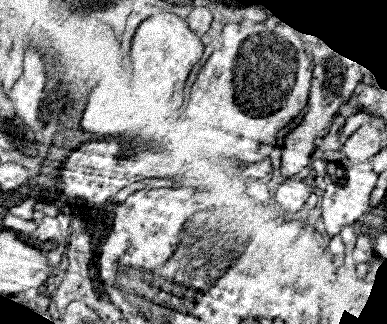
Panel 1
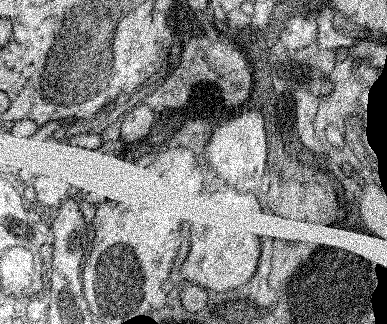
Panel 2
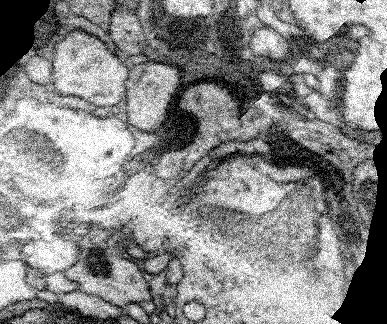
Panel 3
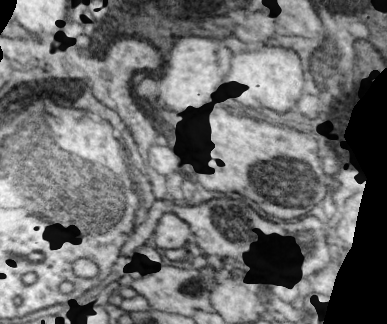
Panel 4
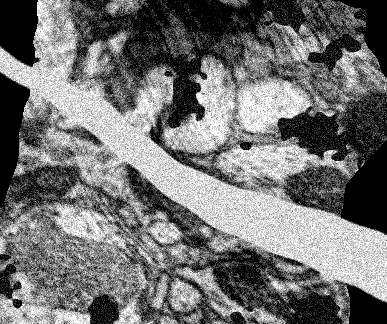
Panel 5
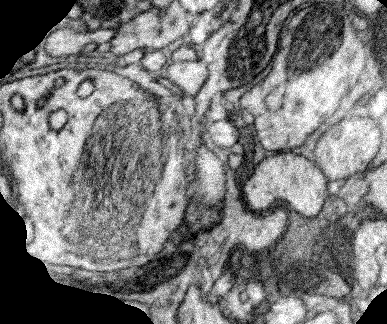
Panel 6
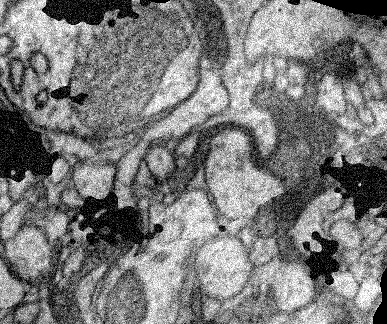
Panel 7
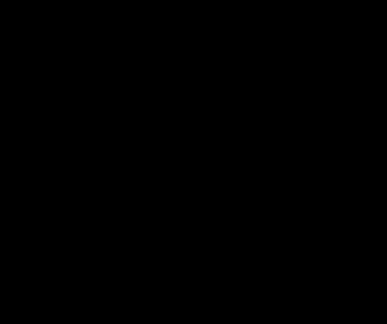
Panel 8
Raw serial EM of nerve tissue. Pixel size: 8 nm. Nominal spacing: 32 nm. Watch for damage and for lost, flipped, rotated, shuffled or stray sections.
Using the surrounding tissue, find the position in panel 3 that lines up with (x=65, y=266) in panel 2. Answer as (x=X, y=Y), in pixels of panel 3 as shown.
(x=40, y=226)

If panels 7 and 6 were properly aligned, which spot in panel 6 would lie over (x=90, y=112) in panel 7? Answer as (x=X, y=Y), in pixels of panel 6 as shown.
(x=134, y=110)

